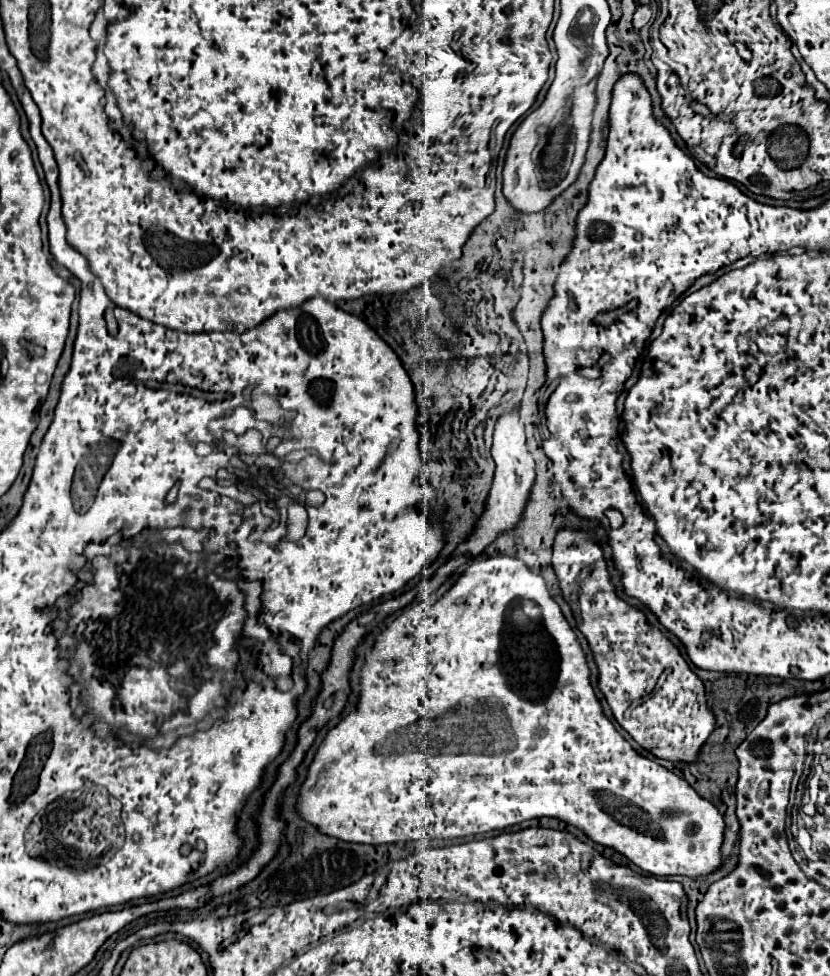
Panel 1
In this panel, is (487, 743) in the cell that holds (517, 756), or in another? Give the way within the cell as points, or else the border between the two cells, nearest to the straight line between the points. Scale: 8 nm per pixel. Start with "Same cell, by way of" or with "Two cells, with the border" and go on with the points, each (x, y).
Same cell, by way of (503, 751)

